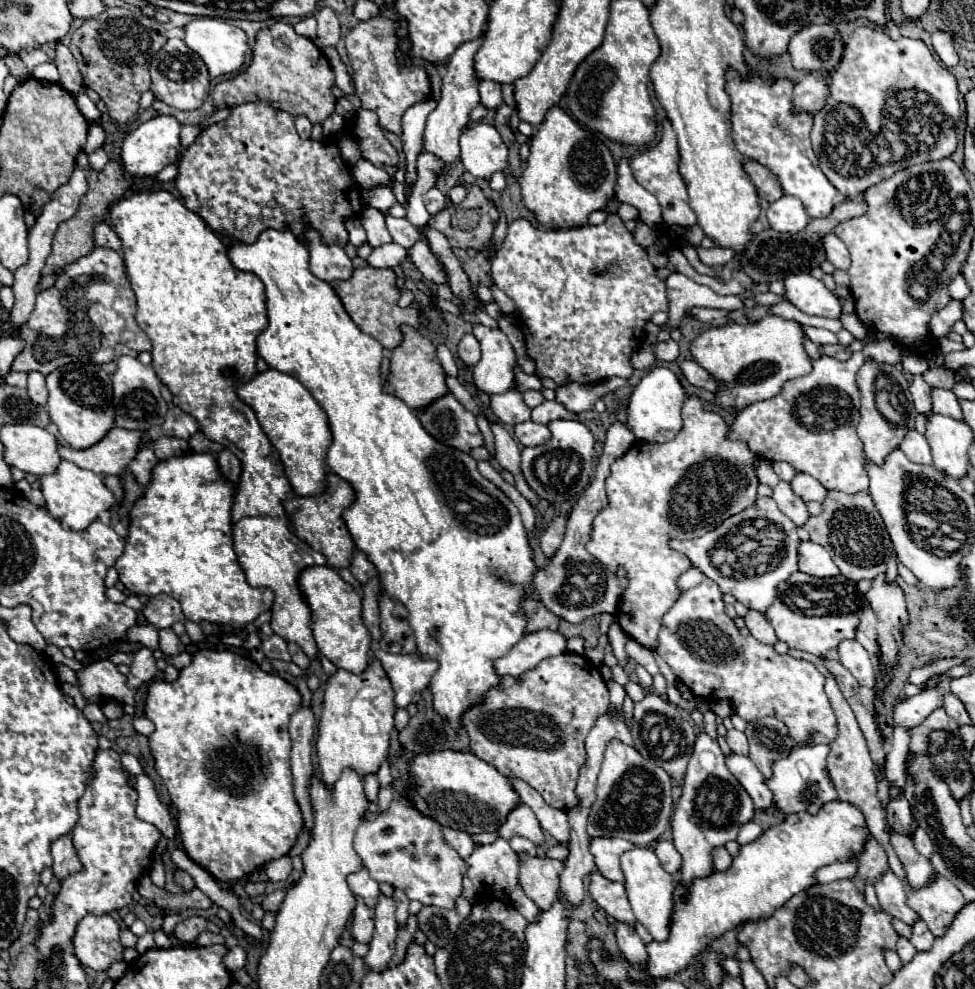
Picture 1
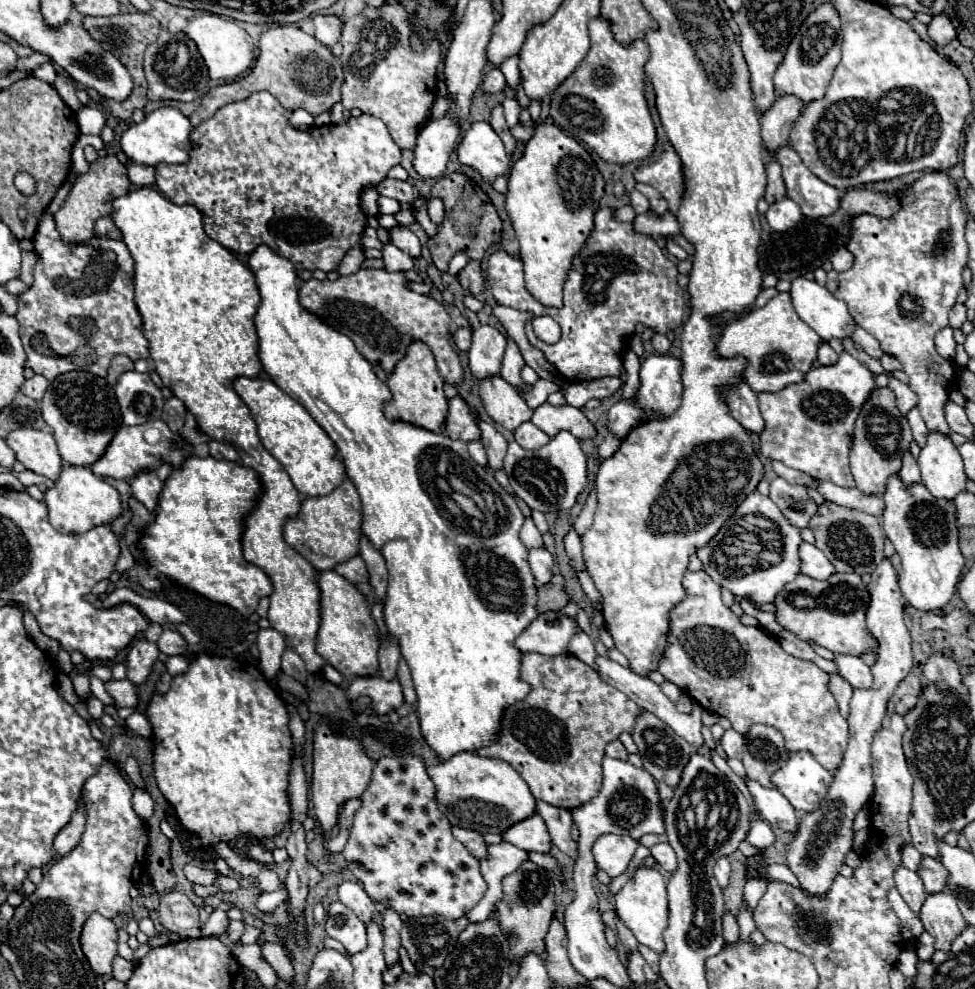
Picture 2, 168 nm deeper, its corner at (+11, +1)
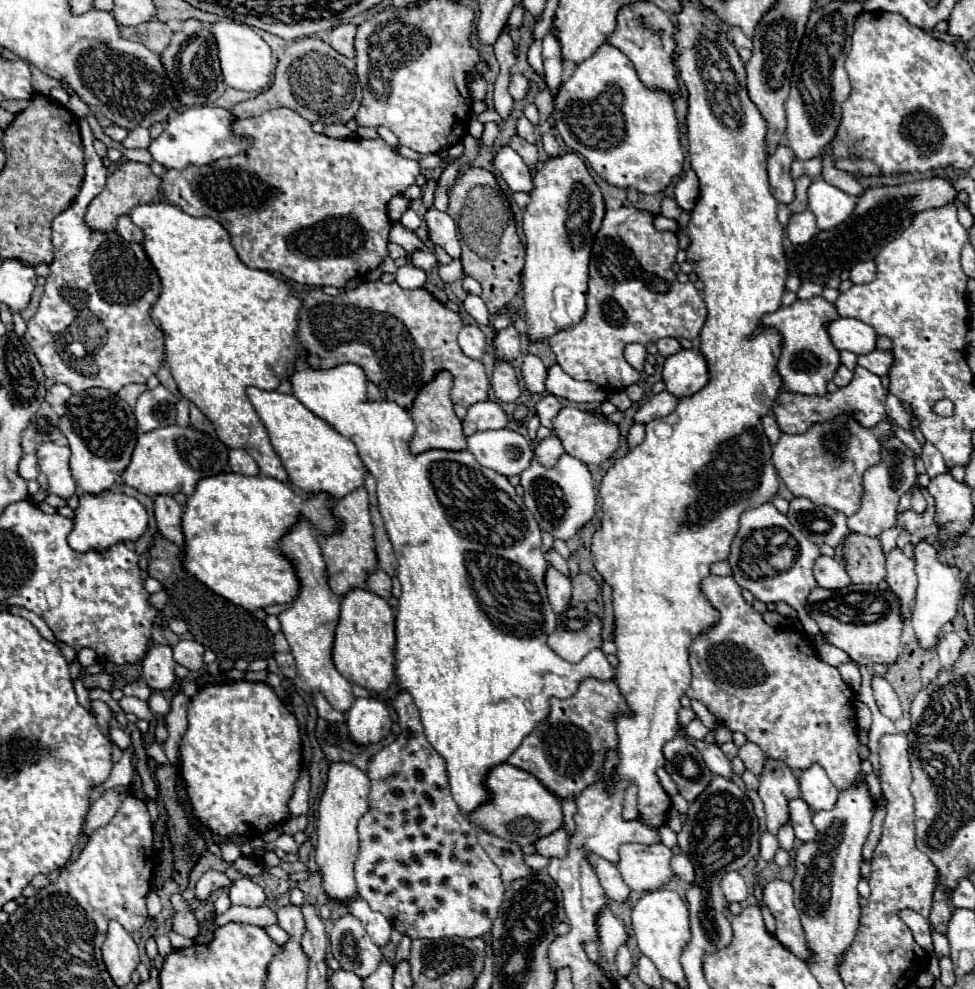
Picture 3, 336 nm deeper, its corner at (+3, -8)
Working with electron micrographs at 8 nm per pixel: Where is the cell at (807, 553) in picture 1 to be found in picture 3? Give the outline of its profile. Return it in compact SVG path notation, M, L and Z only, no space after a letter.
M820 556L814 562L814 578L818 586L830 588L830 590L838 590L850 584L850 578L844 566L836 558L830 558L830 556Z

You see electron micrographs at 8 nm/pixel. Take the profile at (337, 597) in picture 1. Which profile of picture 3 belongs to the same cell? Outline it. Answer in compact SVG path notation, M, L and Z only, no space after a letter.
M354 588L340 604L332 660L336 670L352 684L364 686L370 692L384 692L396 680L394 660L394 614L388 602L370 590Z

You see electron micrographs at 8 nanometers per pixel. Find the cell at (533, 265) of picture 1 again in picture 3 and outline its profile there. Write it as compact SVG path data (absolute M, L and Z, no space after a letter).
M622 206L622 208L618 208L618 210L608 210L608 212L606 212L606 218L604 218L604 222L602 222L602 228L600 228L600 232L596 234L596 240L594 240L594 246L592 246L592 256L590 256L590 280L588 280L588 302L586 302L584 318L582 318L576 326L564 328L564 330L556 332L554 336L548 336L548 338L546 338L546 344L548 344L548 346L552 348L552 352L556 354L556 362L562 366L562 370L564 370L566 374L570 374L570 376L576 378L576 380L594 382L594 384L598 384L602 390L624 390L626 386L638 382L638 378L640 378L640 374L638 374L634 368L630 368L630 364L628 364L628 362L624 360L624 356L622 356L626 344L630 344L630 342L648 344L648 342L656 342L656 340L668 338L668 336L670 336L670 338L676 338L676 340L680 340L680 338L694 340L694 338L700 334L700 328L702 328L702 324L704 324L704 320L706 320L706 306L704 306L704 300L702 300L702 296L698 294L698 290L696 290L696 286L694 286L692 282L684 282L684 284L682 284L682 282L678 282L678 278L674 276L672 264L676 262L676 252L678 252L678 238L676 238L676 234L674 234L674 232L658 232L658 230L654 230L650 212L640 212L640 210L634 208L634 206Z

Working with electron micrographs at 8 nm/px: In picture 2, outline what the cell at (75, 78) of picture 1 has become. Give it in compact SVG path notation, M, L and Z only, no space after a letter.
M58 73L56 77L56 83L54 83L54 89L58 91L58 95L64 99L64 103L72 109L72 111L80 111L82 109L82 103L78 101L76 97L76 87L72 83L72 79L64 73Z

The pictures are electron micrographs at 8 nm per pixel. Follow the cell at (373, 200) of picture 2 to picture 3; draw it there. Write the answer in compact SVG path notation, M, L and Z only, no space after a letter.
M394 196L390 202L388 202L388 218L390 222L398 222L400 220L400 214L410 206L410 202L404 198L404 196Z

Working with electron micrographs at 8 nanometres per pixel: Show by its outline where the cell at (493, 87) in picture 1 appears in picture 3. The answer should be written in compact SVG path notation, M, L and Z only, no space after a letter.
M514 74L510 84L508 84L508 92L514 100L522 100L526 96L526 90L528 90L528 80L520 74Z

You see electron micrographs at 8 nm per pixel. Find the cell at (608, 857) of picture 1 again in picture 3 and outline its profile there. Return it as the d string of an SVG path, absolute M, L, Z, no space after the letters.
M624 844L616 868L632 890L648 892L662 888L672 878L670 858L672 852L664 844Z

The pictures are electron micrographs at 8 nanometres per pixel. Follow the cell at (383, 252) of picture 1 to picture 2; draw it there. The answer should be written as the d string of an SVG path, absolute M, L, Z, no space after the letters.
M378 229L378 235L380 235L380 241L384 243L384 269L386 271L410 271L414 269L414 259L410 255L406 255L404 251L400 251L398 247L394 247L392 243L388 243L388 237L386 237L386 231L384 229Z

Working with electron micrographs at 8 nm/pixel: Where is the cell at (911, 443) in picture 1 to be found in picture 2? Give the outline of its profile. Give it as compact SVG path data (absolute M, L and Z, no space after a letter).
M910 451L904 453L904 465L902 465L902 469L900 469L900 479L902 479L902 483L904 483L906 487L910 487L910 485L914 485L914 483L920 483L918 463L916 463L916 459L910 455Z

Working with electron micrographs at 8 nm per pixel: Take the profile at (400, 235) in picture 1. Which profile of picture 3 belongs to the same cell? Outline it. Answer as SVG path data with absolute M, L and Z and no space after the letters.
M418 250L418 252L414 252L414 254L410 256L410 262L412 262L414 266L426 270L426 272L430 272L430 270L438 264L436 256L434 256L432 252L428 252L428 250Z

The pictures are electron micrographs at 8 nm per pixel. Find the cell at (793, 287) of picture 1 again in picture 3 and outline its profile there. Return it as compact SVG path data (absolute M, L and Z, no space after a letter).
M836 318L826 326L832 344L838 350L850 350L854 354L868 354L876 348L876 332L872 326L858 318Z

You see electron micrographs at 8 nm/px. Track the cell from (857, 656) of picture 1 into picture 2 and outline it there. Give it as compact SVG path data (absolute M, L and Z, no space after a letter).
M838 655L834 661L838 665L840 675L852 687L858 687L858 689L870 689L872 687L872 683L874 683L872 671L870 671L870 667L860 657L854 657L854 655Z

